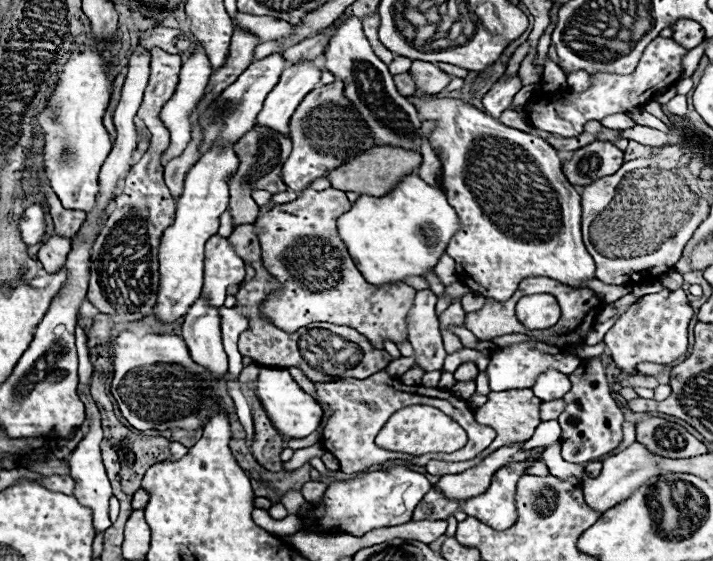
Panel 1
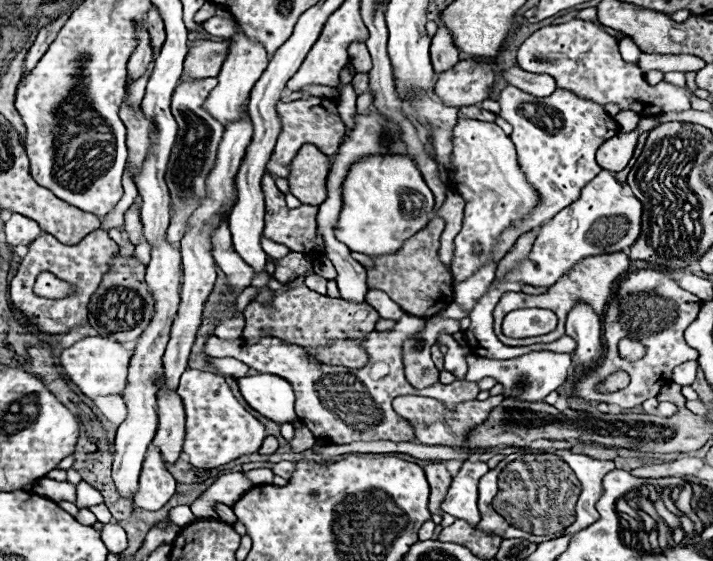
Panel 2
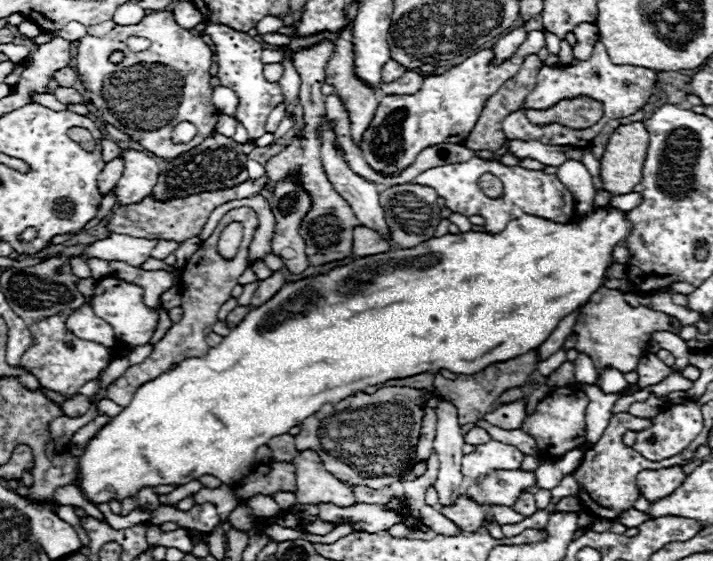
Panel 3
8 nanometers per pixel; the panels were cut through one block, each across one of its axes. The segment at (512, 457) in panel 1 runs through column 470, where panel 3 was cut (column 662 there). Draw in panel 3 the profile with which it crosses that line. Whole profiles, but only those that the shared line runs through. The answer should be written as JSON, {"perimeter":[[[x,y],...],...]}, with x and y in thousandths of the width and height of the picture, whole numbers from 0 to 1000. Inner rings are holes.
{"perimeter":[[[957,831],[945,834],[928,834],[928,838],[903,838],[895,848],[895,870],[900,884],[909,895],[920,895],[937,881],[942,881],[957,859],[962,845],[957,841]]]}

